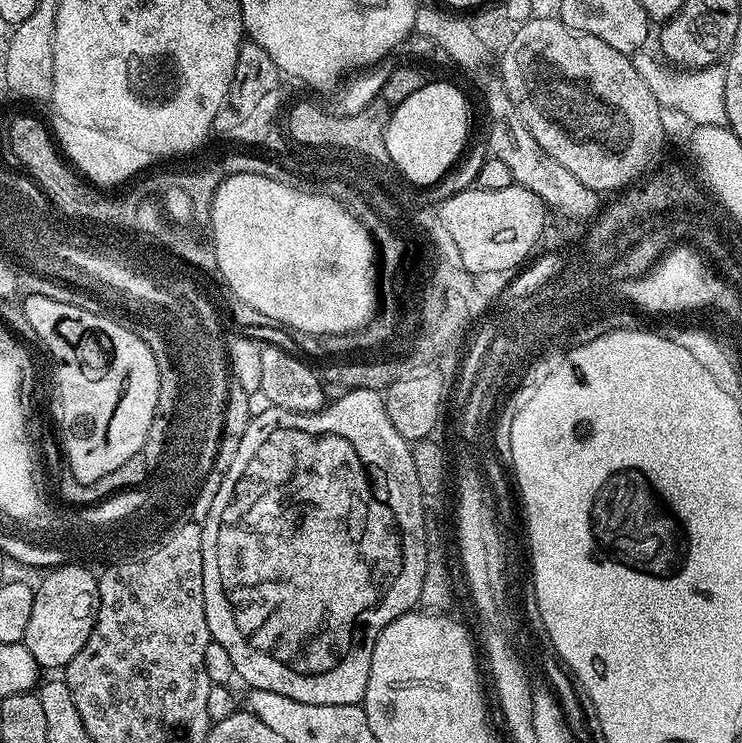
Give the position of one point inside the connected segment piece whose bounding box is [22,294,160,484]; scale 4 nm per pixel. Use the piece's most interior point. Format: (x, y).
(107, 381)

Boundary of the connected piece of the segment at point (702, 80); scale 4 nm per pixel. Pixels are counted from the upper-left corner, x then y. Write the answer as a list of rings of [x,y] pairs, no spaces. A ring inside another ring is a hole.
[[[648,50],[639,51],[631,55],[634,68],[646,80],[656,100],[669,111],[676,110],[694,122],[693,125],[722,125],[726,126],[725,106],[725,78],[724,71],[717,65],[708,68],[677,69],[660,61]]]

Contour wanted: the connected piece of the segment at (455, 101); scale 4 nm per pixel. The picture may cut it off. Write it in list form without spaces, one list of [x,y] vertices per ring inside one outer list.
[[[433,79],[392,109],[385,140],[386,150],[404,180],[412,186],[438,184],[453,171],[454,165],[461,159],[460,151],[465,151],[468,100],[454,85]]]

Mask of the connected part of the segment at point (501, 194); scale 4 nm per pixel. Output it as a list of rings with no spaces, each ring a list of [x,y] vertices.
[[[511,184],[503,190],[482,190],[471,186],[454,194],[448,200],[438,204],[438,220],[444,227],[445,233],[452,240],[454,246],[458,246],[458,254],[462,254],[462,263],[468,270],[476,269],[480,272],[484,268],[508,268],[508,264],[516,264],[515,258],[522,258],[531,253],[532,247],[538,244],[545,235],[544,223],[550,217],[549,209],[530,190],[526,190],[520,184]]]

